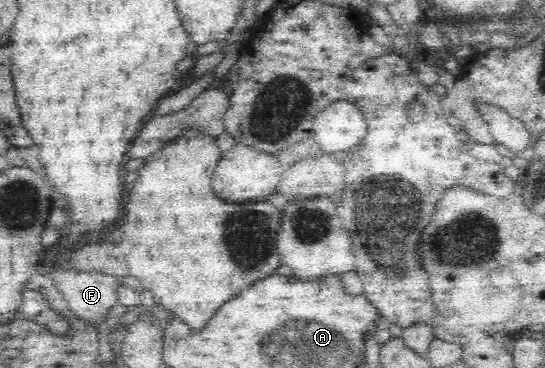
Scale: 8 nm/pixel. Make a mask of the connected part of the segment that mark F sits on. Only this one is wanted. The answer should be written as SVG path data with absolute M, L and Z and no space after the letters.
M52 269L49 275L64 294L64 298L70 302L75 319L80 319L89 329L96 329L98 325L102 325L108 319L114 303L118 301L119 278L99 273L62 273L59 269Z

